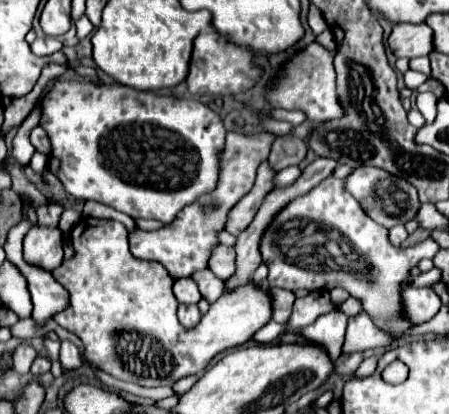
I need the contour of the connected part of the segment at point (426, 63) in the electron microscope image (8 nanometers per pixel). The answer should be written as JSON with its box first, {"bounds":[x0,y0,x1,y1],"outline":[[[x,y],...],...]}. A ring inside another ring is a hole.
{"bounds":[410,57,432,77],"outline":[[[428,57],[410,59],[410,69],[412,69],[412,71],[420,71],[420,73],[424,73],[426,77],[430,77],[430,73],[432,73],[432,69],[430,69],[430,59],[428,59]]]}

